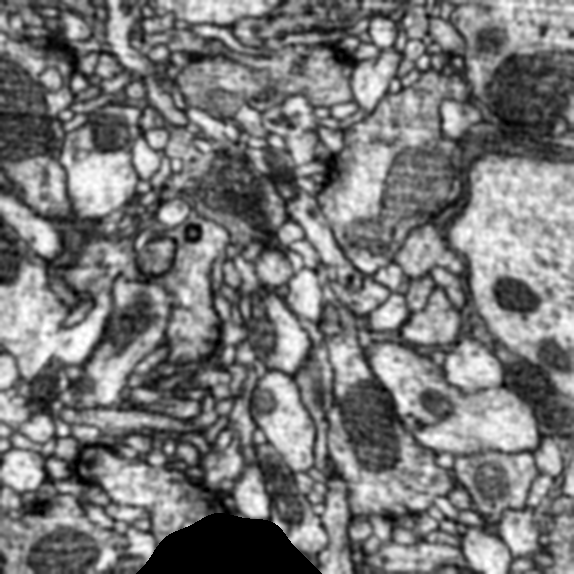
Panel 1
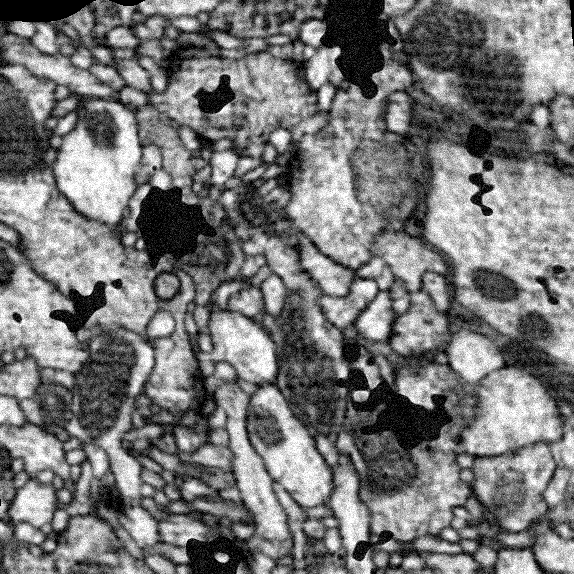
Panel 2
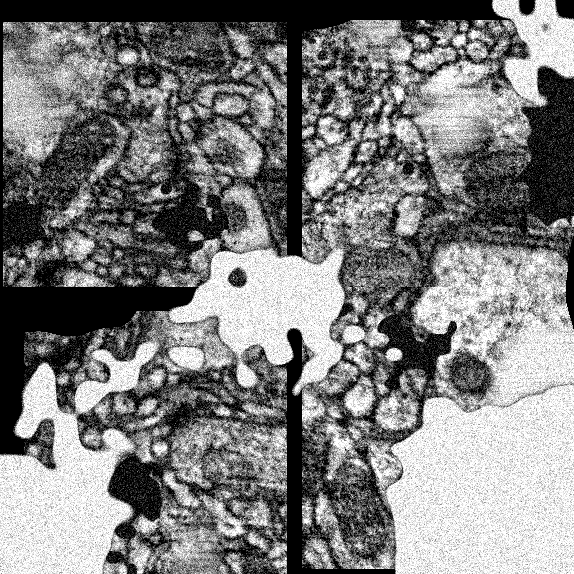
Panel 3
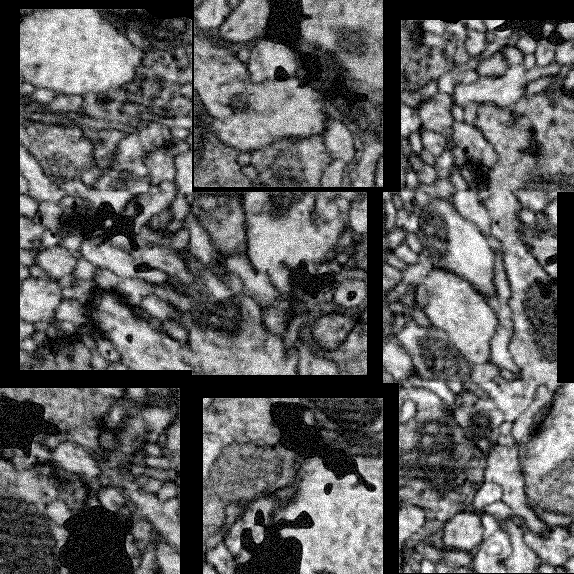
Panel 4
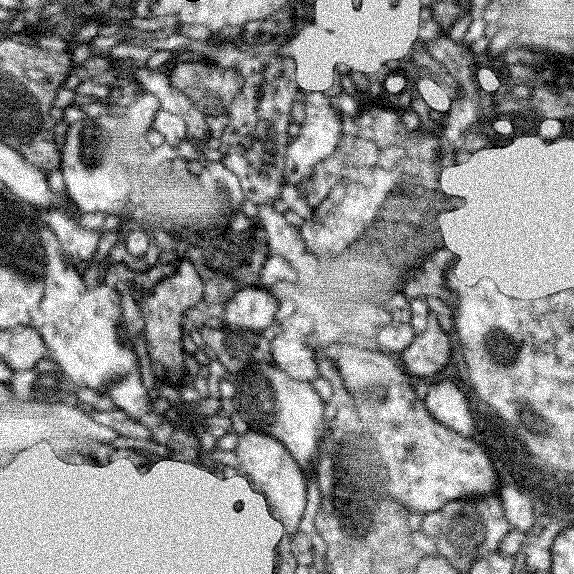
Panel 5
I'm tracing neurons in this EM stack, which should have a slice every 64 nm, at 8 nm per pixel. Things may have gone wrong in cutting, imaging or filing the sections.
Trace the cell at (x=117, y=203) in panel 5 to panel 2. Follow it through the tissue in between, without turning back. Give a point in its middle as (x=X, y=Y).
(x=97, y=168)

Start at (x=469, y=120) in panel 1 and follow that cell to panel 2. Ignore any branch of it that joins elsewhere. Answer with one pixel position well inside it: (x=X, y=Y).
(x=400, y=107)

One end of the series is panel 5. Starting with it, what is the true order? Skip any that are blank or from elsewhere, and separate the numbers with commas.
5, 4, 1, 3, 2

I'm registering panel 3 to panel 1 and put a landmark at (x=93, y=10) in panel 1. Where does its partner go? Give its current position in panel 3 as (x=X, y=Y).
(x=73, y=377)

